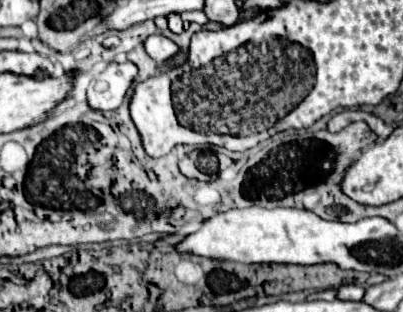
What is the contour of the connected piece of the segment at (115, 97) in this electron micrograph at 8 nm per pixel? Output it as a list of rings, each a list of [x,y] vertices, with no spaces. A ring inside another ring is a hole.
[[[131,61],[123,65],[109,65],[101,75],[91,79],[87,87],[89,105],[101,111],[117,109],[123,103],[127,89],[135,81],[137,71],[139,71],[137,65]]]

